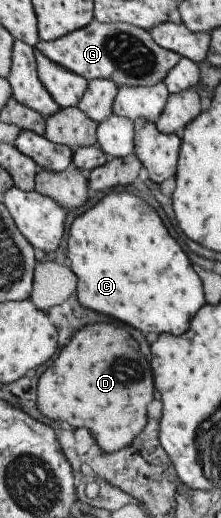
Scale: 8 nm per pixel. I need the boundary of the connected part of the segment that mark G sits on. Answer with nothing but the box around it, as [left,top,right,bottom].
[34,19,182,86]

